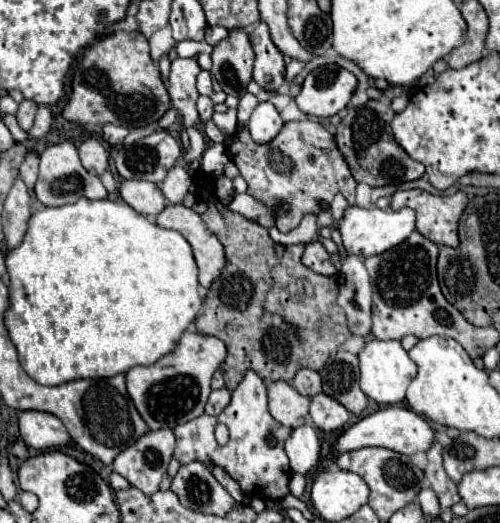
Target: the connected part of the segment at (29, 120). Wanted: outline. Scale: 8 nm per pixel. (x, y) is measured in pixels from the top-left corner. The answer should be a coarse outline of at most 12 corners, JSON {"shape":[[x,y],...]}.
{"shape":[[20,102],[16,118],[24,130],[32,128],[36,102]]}

